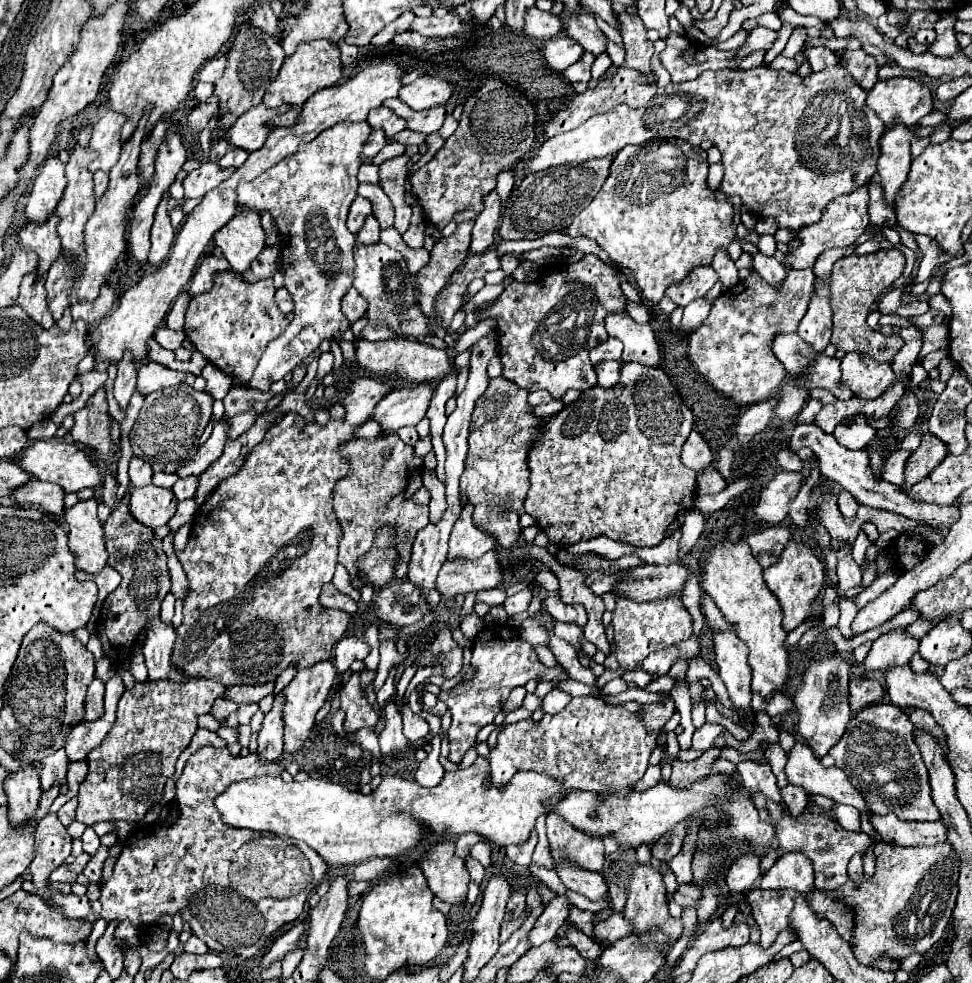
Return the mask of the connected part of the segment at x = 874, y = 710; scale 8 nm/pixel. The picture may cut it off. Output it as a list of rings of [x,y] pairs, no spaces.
[[[877,703],[861,709],[851,717],[847,733],[829,753],[835,765],[843,769],[855,785],[871,801],[871,811],[879,815],[895,813],[905,821],[939,821],[939,811],[931,801],[927,767],[913,739],[913,725],[903,709],[891,703]]]

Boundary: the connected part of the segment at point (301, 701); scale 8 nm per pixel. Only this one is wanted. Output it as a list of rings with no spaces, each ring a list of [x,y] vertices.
[[[321,661],[315,665],[315,669],[301,669],[293,681],[283,689],[285,695],[285,707],[283,707],[283,723],[285,723],[285,751],[287,753],[297,753],[303,749],[305,741],[309,739],[313,725],[315,725],[315,715],[327,701],[327,695],[331,691],[331,685],[335,681],[337,669],[333,667],[331,661]]]

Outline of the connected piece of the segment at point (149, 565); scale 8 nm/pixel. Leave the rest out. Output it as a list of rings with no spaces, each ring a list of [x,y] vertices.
[[[125,495],[123,503],[109,515],[107,523],[103,525],[105,531],[105,545],[107,545],[107,565],[113,567],[121,575],[121,585],[111,591],[103,603],[97,633],[103,643],[103,651],[111,659],[123,659],[129,653],[129,645],[119,643],[119,641],[135,641],[137,635],[141,633],[143,625],[147,623],[147,617],[151,613],[159,615],[159,607],[163,597],[171,589],[169,573],[167,573],[167,557],[161,549],[161,539],[153,537],[153,531],[147,529],[145,525],[139,525],[129,509],[127,509],[127,497]]]

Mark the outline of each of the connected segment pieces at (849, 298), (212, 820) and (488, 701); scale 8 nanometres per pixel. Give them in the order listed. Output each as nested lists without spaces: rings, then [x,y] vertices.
[[[879,249],[871,255],[851,255],[835,263],[831,273],[831,309],[833,309],[833,337],[831,343],[845,351],[859,351],[875,357],[877,361],[891,361],[891,355],[903,346],[903,340],[898,335],[885,336],[880,331],[875,333],[867,325],[869,307],[873,305],[875,297],[889,287],[897,277],[903,275],[905,257],[899,249]]]
[[[203,747],[193,753],[183,775],[175,783],[175,803],[179,809],[177,819],[171,823],[143,827],[129,835],[111,879],[101,885],[101,913],[91,913],[85,921],[95,923],[97,919],[105,919],[107,923],[121,923],[127,919],[137,929],[143,929],[155,927],[161,915],[181,915],[181,919],[189,923],[193,935],[199,937],[209,951],[235,953],[243,959],[255,957],[273,933],[301,917],[305,901],[315,893],[315,887],[327,873],[327,863],[303,843],[303,857],[307,857],[307,865],[311,865],[311,889],[303,889],[299,897],[287,897],[287,901],[253,901],[253,921],[249,925],[227,925],[233,917],[227,913],[227,897],[231,893],[227,869],[231,869],[231,861],[237,857],[239,845],[243,845],[243,841],[251,841],[255,831],[223,825],[223,821],[219,821],[219,813],[215,813],[213,801],[221,789],[227,789],[233,781],[259,775],[279,775],[281,771],[281,765],[259,765],[257,753],[233,757],[225,747]]]
[[[493,625],[489,629],[483,629],[475,637],[473,645],[473,659],[471,663],[477,667],[477,673],[473,679],[469,679],[463,685],[455,685],[449,691],[441,691],[437,699],[447,703],[453,723],[447,731],[449,735],[449,755],[447,759],[451,763],[461,763],[463,755],[475,745],[475,737],[481,731],[481,727],[493,723],[495,715],[499,713],[499,701],[507,697],[507,693],[519,685],[525,685],[529,679],[537,681],[553,681],[560,675],[563,667],[557,664],[553,668],[545,667],[533,647],[519,635],[517,629],[509,625]]]

